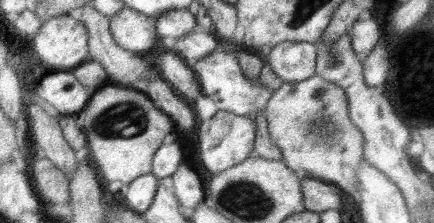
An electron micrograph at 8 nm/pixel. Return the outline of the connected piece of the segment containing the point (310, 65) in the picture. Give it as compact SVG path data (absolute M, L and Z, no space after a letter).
M284 41L268 53L266 61L284 83L298 83L316 75L316 53L314 43Z

